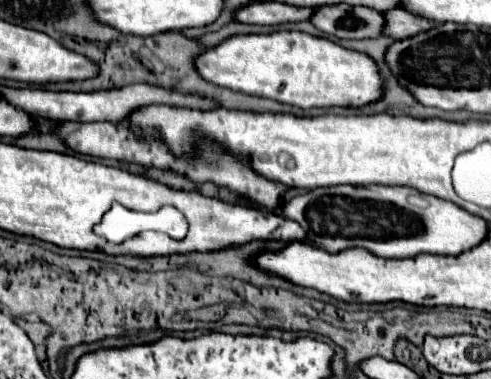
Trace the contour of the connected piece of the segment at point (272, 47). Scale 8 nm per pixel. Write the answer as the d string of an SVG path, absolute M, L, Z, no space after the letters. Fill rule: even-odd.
M280 30L270 34L230 36L218 46L196 56L194 66L196 72L210 84L230 88L234 92L272 98L302 110L330 106L356 108L378 100L382 94L382 80L372 58L304 32Z

